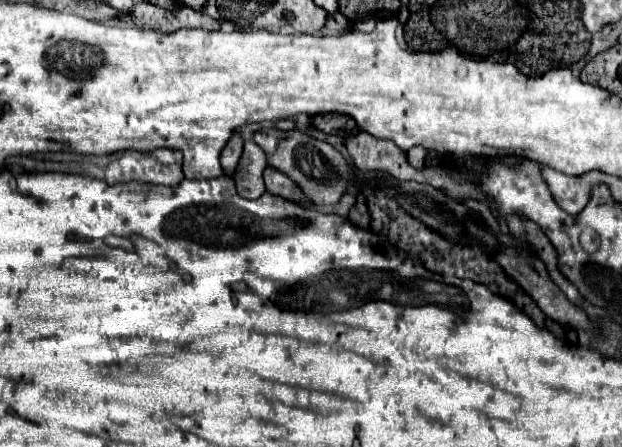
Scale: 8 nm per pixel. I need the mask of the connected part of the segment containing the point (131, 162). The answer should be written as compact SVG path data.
M126 150L120 158L112 160L106 168L106 182L146 182L146 184L164 184L176 186L184 180L182 162L178 152L172 150L154 150L154 152L132 152Z

